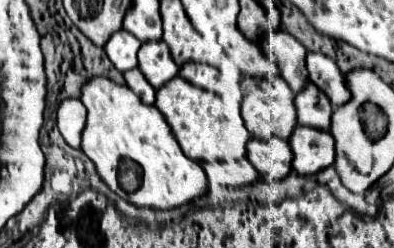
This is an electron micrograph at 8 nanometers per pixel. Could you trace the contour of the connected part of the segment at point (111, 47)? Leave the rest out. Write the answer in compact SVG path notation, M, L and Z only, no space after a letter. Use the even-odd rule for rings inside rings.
M119 29L117 33L113 33L109 37L109 41L105 43L105 53L109 55L111 63L119 69L119 71L127 71L137 67L137 51L139 51L141 41L137 41L137 37L133 37L129 31Z

